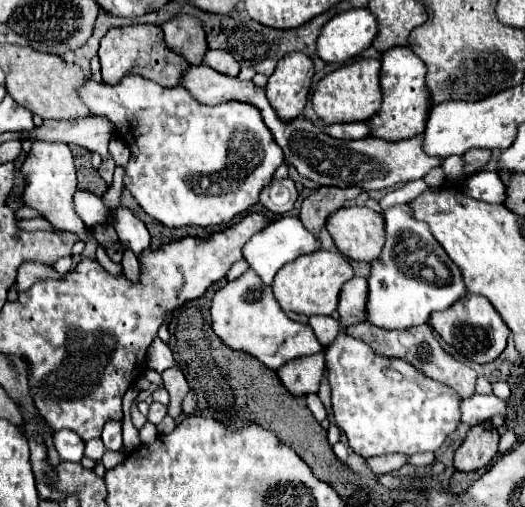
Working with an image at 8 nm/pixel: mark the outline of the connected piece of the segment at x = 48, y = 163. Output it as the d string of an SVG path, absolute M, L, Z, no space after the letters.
M36 141L30 149L26 163L22 165L22 173L26 177L24 203L28 207L38 209L44 215L44 219L48 219L56 229L70 231L78 235L80 241L86 243L92 237L92 233L82 223L82 219L74 213L74 207L72 207L72 195L76 191L76 169L74 169L74 161L68 145L54 143L54 141Z

